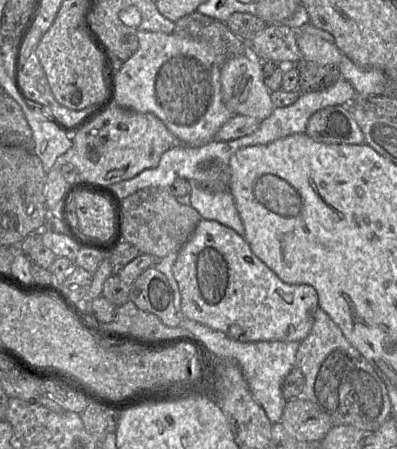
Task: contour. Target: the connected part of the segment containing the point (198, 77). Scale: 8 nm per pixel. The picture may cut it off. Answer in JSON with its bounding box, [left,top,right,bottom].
[116,31,233,147]

